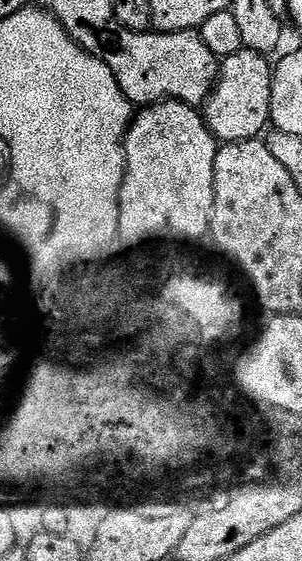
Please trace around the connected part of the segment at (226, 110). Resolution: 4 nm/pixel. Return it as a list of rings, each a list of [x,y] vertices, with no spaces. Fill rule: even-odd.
[[[243,50],[221,61],[218,83],[214,85],[214,93],[204,105],[206,125],[215,140],[222,144],[256,140],[267,131],[270,124],[274,70],[271,61],[266,60],[269,59],[261,52]]]

